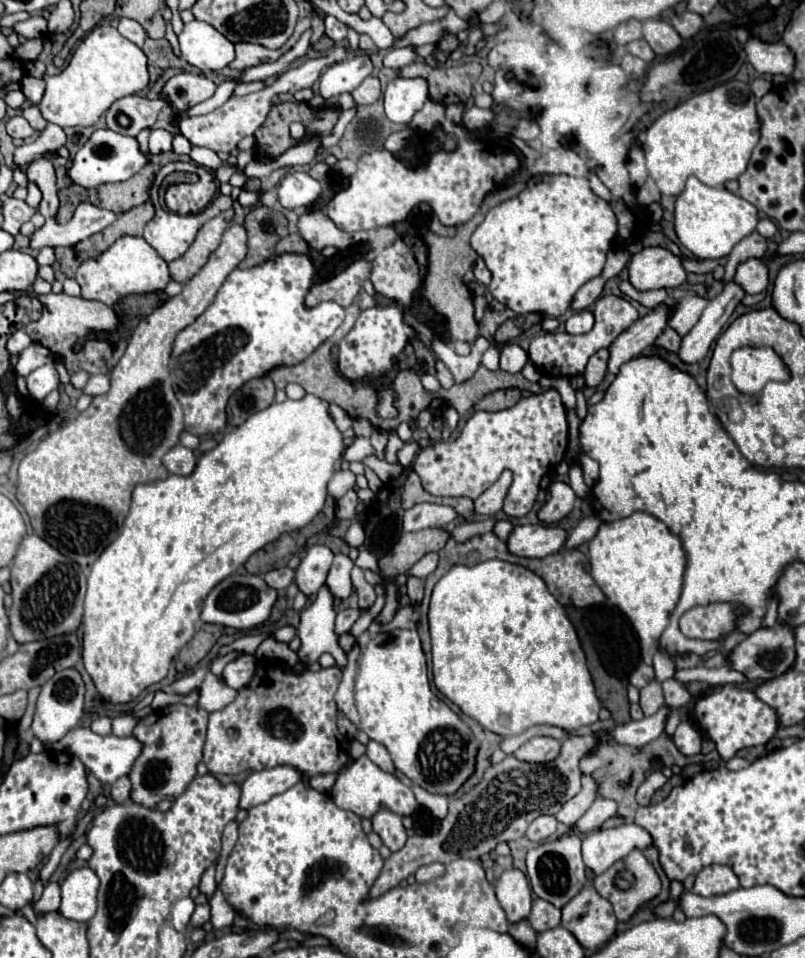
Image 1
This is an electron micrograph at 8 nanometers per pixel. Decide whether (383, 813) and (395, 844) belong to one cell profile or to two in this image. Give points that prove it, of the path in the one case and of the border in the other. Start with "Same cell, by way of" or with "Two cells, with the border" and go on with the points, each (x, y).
Same cell, by way of (401, 841)

